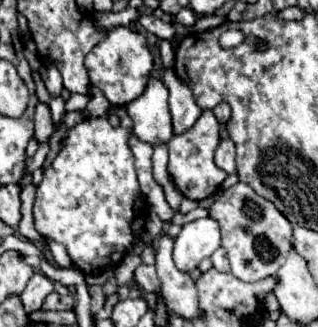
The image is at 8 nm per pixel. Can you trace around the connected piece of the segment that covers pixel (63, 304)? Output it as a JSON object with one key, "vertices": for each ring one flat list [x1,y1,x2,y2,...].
{"vertices":[[51,292,47,298,45,298,45,304,43,304,43,310,73,310,75,306,75,298,71,294,67,296,61,296,57,292]]}

